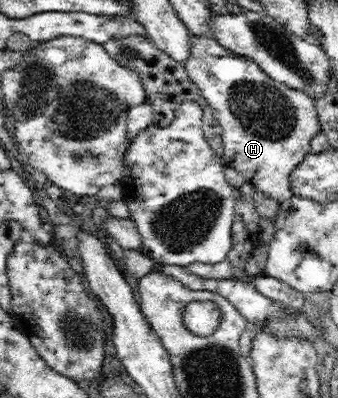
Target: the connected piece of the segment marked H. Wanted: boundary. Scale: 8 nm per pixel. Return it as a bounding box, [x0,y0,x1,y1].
[183,34,320,203]

